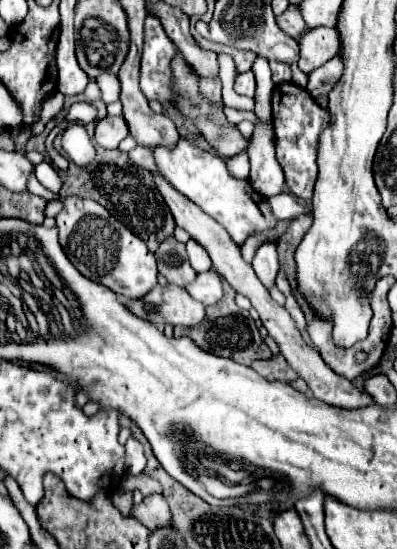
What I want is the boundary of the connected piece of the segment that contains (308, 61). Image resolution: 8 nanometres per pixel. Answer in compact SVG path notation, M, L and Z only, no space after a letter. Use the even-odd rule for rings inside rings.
M314 28L314 30L308 30L306 34L302 34L298 44L300 44L298 66L306 74L310 74L318 66L322 66L330 58L334 58L336 52L340 50L338 34L336 34L334 28Z

